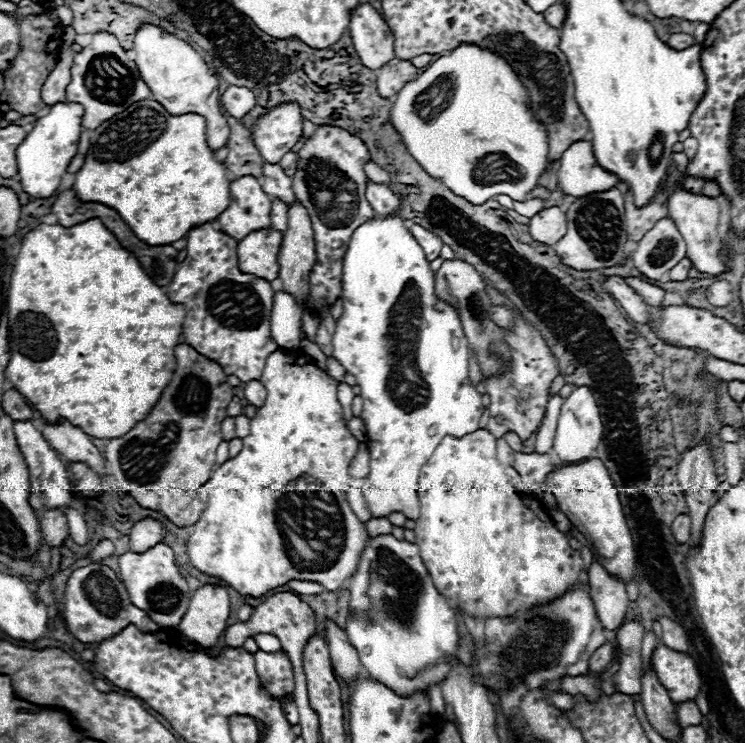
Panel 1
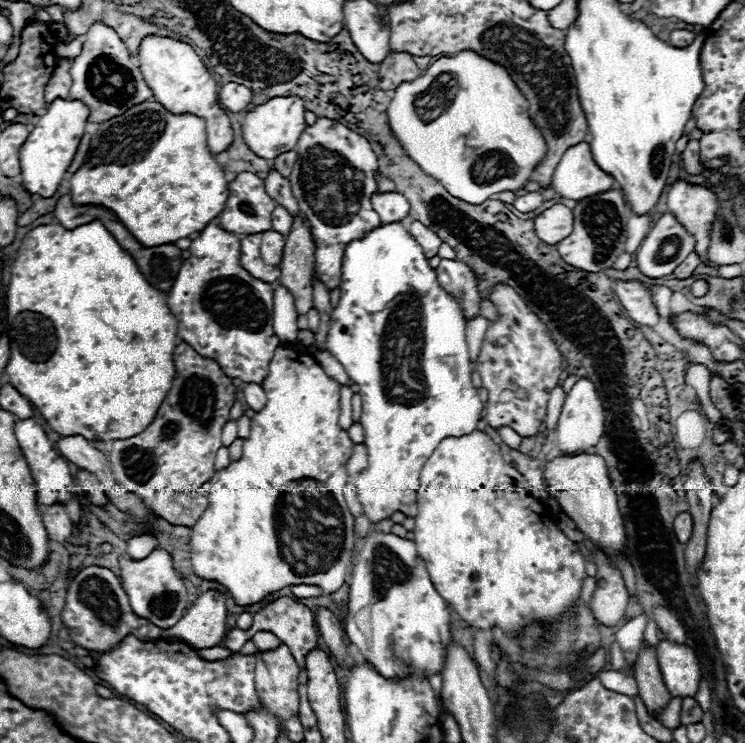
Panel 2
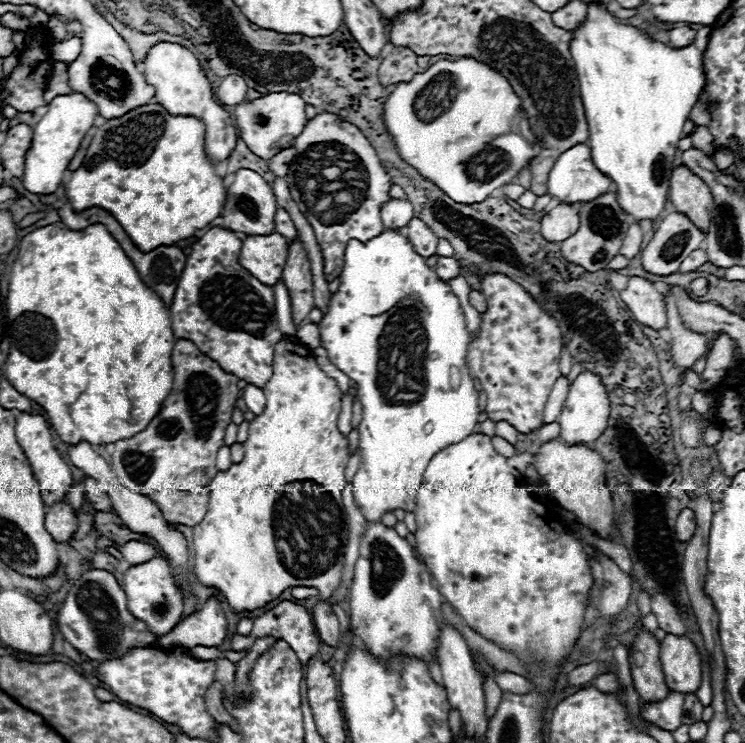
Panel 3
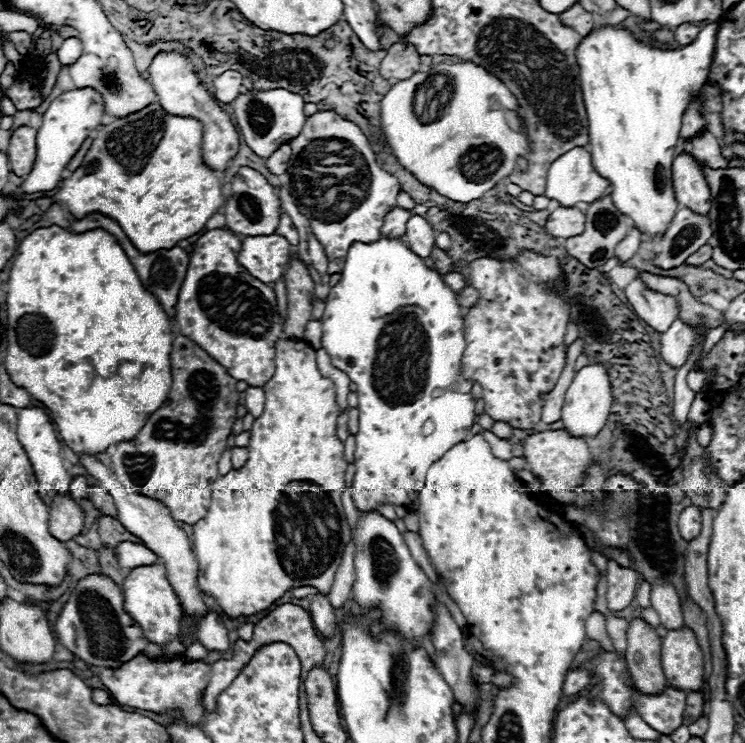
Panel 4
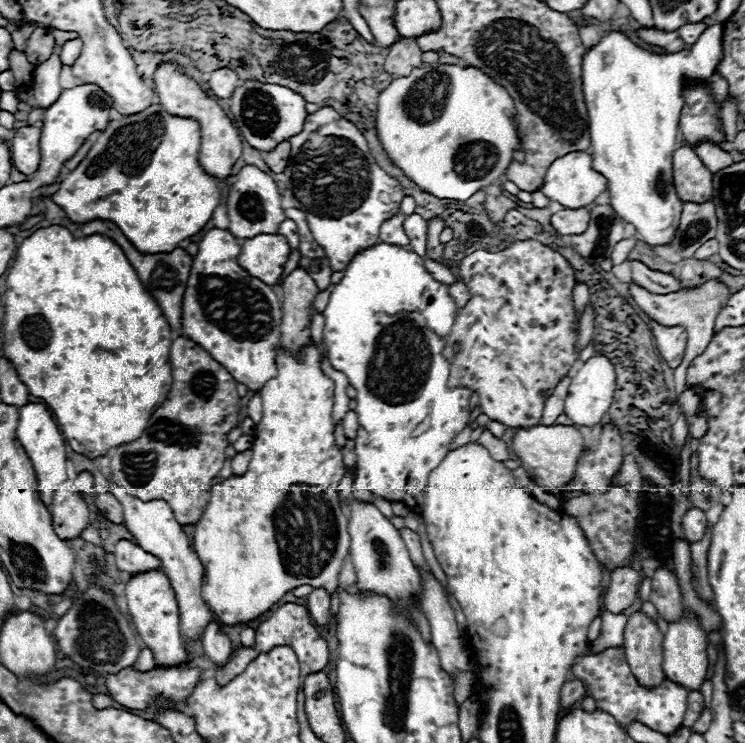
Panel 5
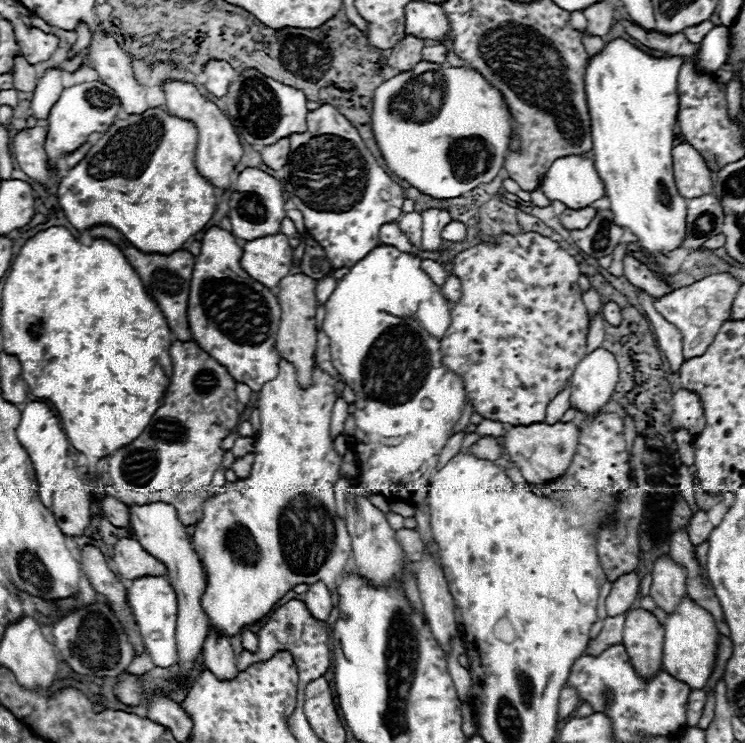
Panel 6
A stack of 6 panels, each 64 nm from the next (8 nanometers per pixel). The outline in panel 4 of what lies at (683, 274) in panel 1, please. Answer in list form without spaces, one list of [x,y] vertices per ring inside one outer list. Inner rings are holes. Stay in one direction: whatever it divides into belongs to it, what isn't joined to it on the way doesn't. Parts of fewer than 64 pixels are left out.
[[[704,244],[700,250],[696,250],[696,254],[692,254],[692,256],[686,260],[686,264],[700,266],[700,264],[704,264],[710,256],[712,256],[712,246],[710,246],[710,244]]]

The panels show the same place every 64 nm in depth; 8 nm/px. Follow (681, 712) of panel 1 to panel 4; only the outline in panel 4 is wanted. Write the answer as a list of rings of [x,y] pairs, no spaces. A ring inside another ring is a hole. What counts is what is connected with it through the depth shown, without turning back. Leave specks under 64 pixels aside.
[[[688,692],[686,710],[684,710],[684,726],[690,726],[704,714],[704,696],[700,692]]]

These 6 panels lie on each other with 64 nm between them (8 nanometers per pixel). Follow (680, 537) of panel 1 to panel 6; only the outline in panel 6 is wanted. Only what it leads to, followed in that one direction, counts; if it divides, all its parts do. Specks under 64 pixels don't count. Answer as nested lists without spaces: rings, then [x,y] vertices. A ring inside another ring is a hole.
[[[702,510],[696,512],[688,524],[688,534],[690,534],[690,540],[694,546],[698,546],[700,542],[706,542],[708,536],[712,534],[712,530],[714,530],[714,524],[710,524],[708,514]]]

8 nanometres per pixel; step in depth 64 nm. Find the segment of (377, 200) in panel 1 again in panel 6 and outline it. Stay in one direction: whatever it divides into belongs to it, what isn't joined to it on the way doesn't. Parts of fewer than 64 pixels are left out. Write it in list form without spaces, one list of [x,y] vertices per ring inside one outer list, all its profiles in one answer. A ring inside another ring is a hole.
[[[392,222],[392,224],[384,224],[380,228],[380,242],[386,244],[386,246],[394,246],[398,248],[400,252],[414,252],[414,246],[410,244],[410,240],[400,232],[398,228],[398,222]]]

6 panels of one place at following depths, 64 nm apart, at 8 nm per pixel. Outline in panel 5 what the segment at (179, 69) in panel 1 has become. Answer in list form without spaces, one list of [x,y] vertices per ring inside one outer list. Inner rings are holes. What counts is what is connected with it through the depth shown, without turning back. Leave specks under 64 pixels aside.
[[[162,64],[156,70],[154,76],[156,82],[156,92],[160,96],[160,104],[168,114],[182,116],[182,118],[192,118],[200,124],[200,152],[198,152],[198,162],[204,168],[206,174],[214,178],[228,178],[234,162],[242,154],[242,140],[238,130],[232,126],[230,118],[224,114],[224,110],[218,106],[216,100],[206,96],[202,88],[188,76],[184,76],[174,64]]]

